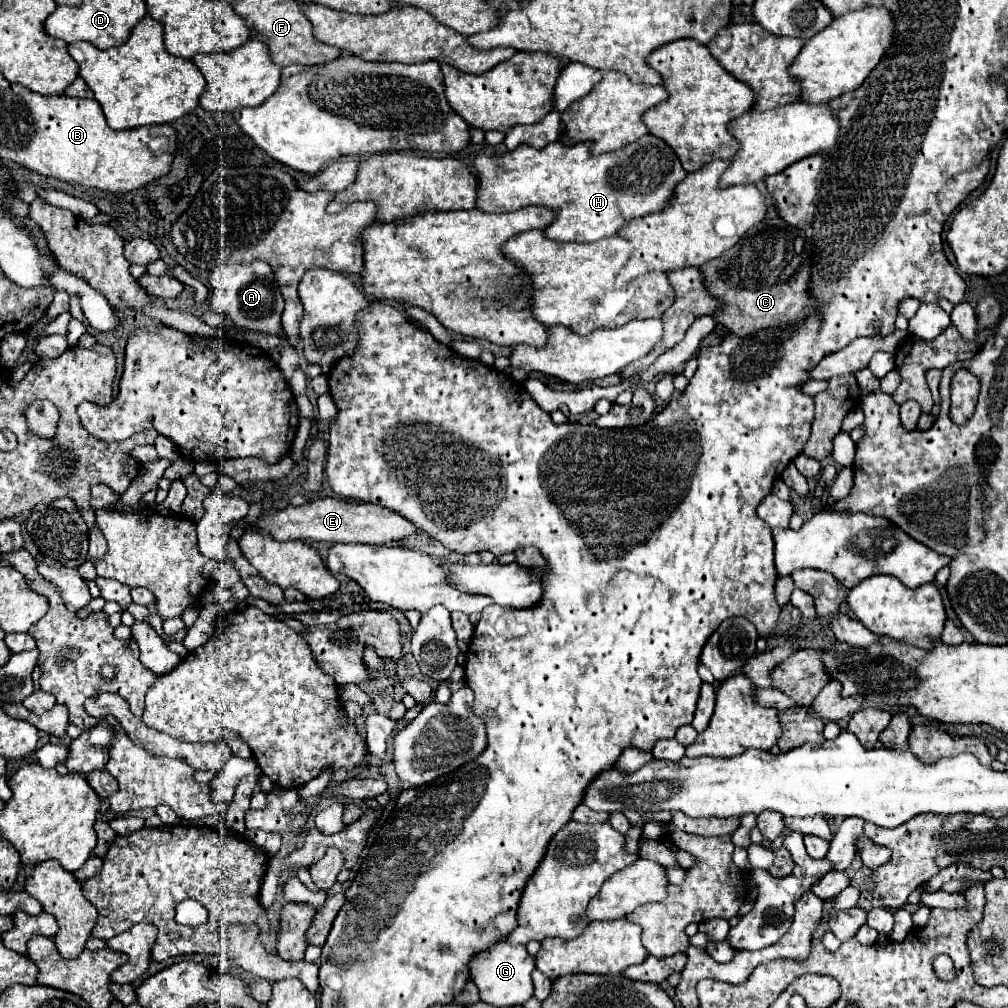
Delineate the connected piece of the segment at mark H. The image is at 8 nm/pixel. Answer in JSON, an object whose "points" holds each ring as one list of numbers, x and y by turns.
{"points":[[645,134,637,142,627,144,621,150,593,154,591,142,577,144,561,144,551,142,543,150,531,146,519,146,519,150,507,152,499,158,479,156,475,160,475,170,479,174,479,192,477,192,477,208,487,212,513,212,525,206,547,206,557,212,557,218,547,226,545,234,553,240,563,242,595,242,601,238,615,236,625,222,647,216,653,212,661,212,671,204,675,186,687,176,683,166,673,152,673,148,653,134]]}

